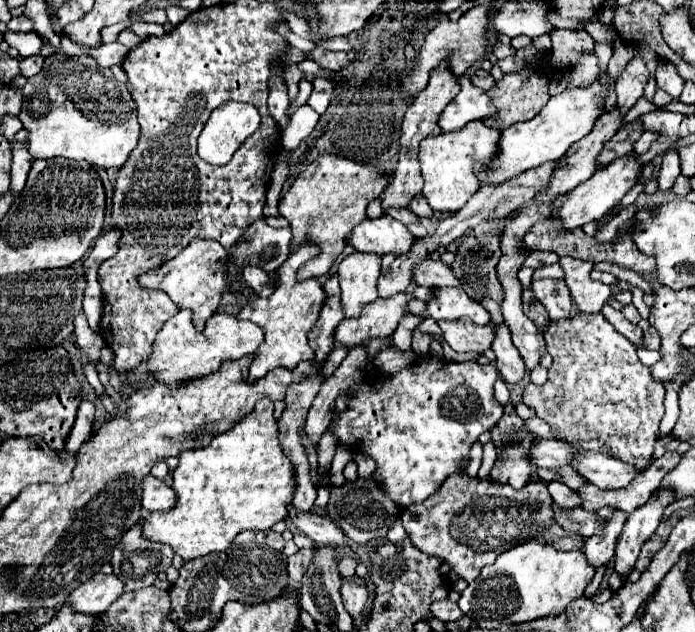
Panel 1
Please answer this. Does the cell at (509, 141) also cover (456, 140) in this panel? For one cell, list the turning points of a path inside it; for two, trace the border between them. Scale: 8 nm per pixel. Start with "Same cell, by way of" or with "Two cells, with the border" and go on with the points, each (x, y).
Two cells, with the border (482, 186), (473, 171), (474, 164), (476, 162), (487, 164), (491, 162), (491, 159), (494, 159), (494, 156), (497, 154), (501, 131)

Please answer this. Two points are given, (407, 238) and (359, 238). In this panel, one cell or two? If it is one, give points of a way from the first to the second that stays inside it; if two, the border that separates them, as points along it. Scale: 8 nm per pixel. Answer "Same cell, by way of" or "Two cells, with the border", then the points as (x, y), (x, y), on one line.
Same cell, by way of (362, 227)

